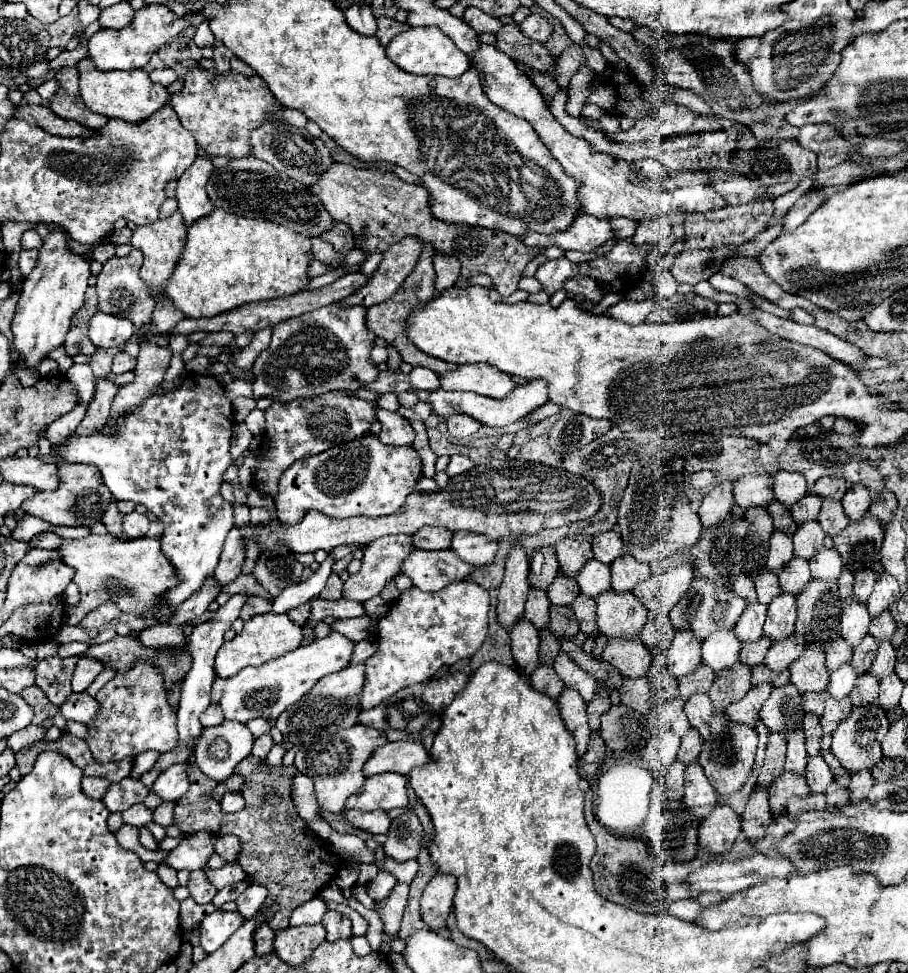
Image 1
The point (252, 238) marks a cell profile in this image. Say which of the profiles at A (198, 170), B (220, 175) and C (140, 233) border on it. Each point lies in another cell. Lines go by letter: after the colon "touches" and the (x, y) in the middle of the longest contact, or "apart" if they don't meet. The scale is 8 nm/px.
A: touches (202, 217)
B: touches (265, 218)
C: touches (178, 262)

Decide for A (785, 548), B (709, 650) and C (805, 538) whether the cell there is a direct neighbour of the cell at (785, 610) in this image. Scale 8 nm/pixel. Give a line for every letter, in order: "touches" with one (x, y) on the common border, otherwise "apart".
A: apart
B: apart
C: apart

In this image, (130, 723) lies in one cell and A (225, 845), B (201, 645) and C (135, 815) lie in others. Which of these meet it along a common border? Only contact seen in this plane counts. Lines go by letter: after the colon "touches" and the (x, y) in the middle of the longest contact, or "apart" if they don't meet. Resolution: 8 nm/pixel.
A: apart
B: touches (176, 727)
C: apart

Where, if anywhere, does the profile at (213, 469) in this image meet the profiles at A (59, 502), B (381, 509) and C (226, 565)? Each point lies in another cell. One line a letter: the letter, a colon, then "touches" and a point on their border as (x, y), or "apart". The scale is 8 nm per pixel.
A: touches (95, 467)
B: apart
C: touches (221, 549)

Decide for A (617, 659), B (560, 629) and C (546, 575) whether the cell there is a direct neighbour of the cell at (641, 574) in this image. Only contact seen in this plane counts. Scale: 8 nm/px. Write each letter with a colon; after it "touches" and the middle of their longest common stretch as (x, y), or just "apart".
A: apart
B: apart
C: apart

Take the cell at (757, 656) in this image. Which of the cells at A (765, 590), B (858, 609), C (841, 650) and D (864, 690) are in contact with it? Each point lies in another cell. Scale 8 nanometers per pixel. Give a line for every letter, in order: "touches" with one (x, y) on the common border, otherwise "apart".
A: apart
B: apart
C: apart
D: apart

